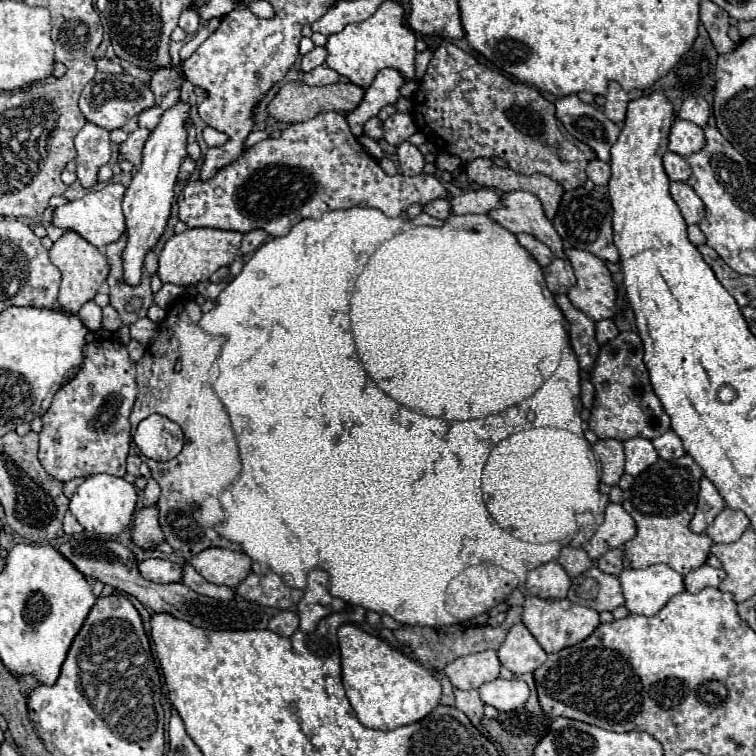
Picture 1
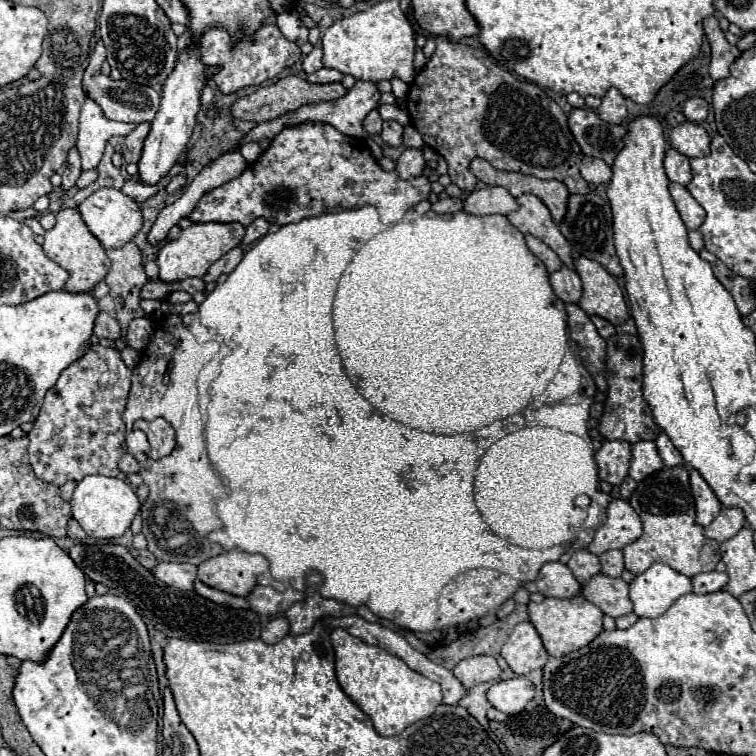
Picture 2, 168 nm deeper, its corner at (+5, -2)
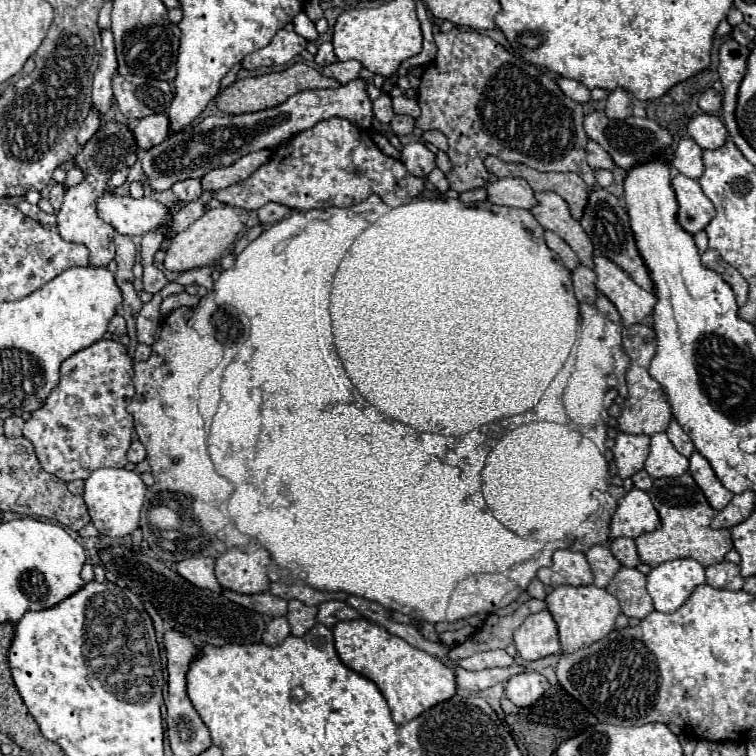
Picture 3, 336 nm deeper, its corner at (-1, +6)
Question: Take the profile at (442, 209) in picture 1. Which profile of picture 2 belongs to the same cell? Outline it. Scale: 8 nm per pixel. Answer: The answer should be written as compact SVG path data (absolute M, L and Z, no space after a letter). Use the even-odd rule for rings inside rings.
M446 197L446 199L438 199L438 201L432 205L432 211L440 213L440 215L448 215L448 213L458 213L458 211L462 211L462 207L464 207L464 201L462 201L462 199Z

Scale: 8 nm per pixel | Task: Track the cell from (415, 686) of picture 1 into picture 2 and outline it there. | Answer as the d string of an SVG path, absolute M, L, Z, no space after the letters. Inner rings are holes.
M344 629L330 633L336 653L336 677L344 693L370 715L374 729L382 737L400 735L408 725L426 719L442 703L442 689L422 673L412 671L400 657L382 647L368 645Z

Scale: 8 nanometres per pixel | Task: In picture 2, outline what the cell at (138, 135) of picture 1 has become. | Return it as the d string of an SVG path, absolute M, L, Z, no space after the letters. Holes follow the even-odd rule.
M140 123L140 125L136 125L136 129L132 133L128 133L124 137L122 155L124 155L126 163L138 163L140 161L142 145L144 145L144 139L146 139L148 131L150 131L150 123Z

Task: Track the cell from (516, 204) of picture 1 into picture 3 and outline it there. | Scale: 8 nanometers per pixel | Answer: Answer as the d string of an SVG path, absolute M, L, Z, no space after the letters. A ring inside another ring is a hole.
M536 193L534 195L538 205L534 205L530 209L530 213L536 217L536 221L548 229L548 231L554 231L560 239L564 239L572 251L578 255L580 263L586 265L586 267L594 267L592 263L592 243L588 239L588 235L582 231L580 223L576 219L570 217L570 211L568 211L568 203L556 195L556 193Z

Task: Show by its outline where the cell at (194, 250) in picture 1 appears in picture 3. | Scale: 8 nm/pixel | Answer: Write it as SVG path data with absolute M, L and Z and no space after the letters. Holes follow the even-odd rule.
M222 207L222 209L210 209L206 211L198 221L194 221L186 231L178 233L170 245L170 249L166 251L166 259L164 259L164 267L168 271L190 271L190 269L198 269L198 267L212 267L216 265L216 261L234 245L234 241L238 239L240 231L244 231L248 221L248 211L236 207Z

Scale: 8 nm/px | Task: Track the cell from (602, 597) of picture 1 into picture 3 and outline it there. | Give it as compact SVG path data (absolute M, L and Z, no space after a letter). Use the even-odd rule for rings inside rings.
M622 567L614 579L610 579L606 591L620 601L622 613L628 617L644 619L652 609L652 599L646 593L646 575L638 569Z

